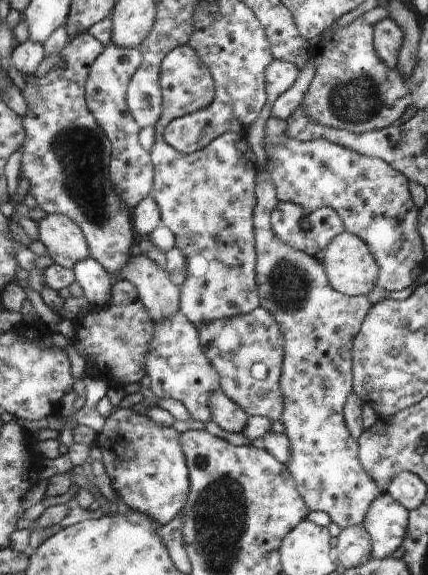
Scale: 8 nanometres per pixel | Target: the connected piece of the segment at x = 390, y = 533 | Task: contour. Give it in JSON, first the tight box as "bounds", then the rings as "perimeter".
{"bounds":[363,491,409,559],"perimeter":[[[386,491],[373,501],[369,506],[368,513],[365,514],[363,525],[370,535],[372,543],[371,558],[383,559],[403,545],[403,541],[408,533],[408,514],[409,509],[397,500],[391,499]]]}

